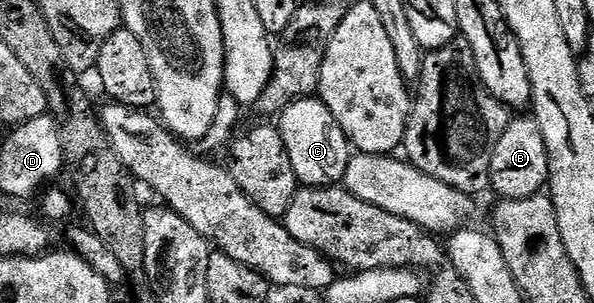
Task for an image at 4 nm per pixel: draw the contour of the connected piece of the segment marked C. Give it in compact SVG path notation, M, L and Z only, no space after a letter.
M307 97L293 101L280 112L276 126L294 175L303 187L329 189L343 181L350 159L350 145L321 99Z

